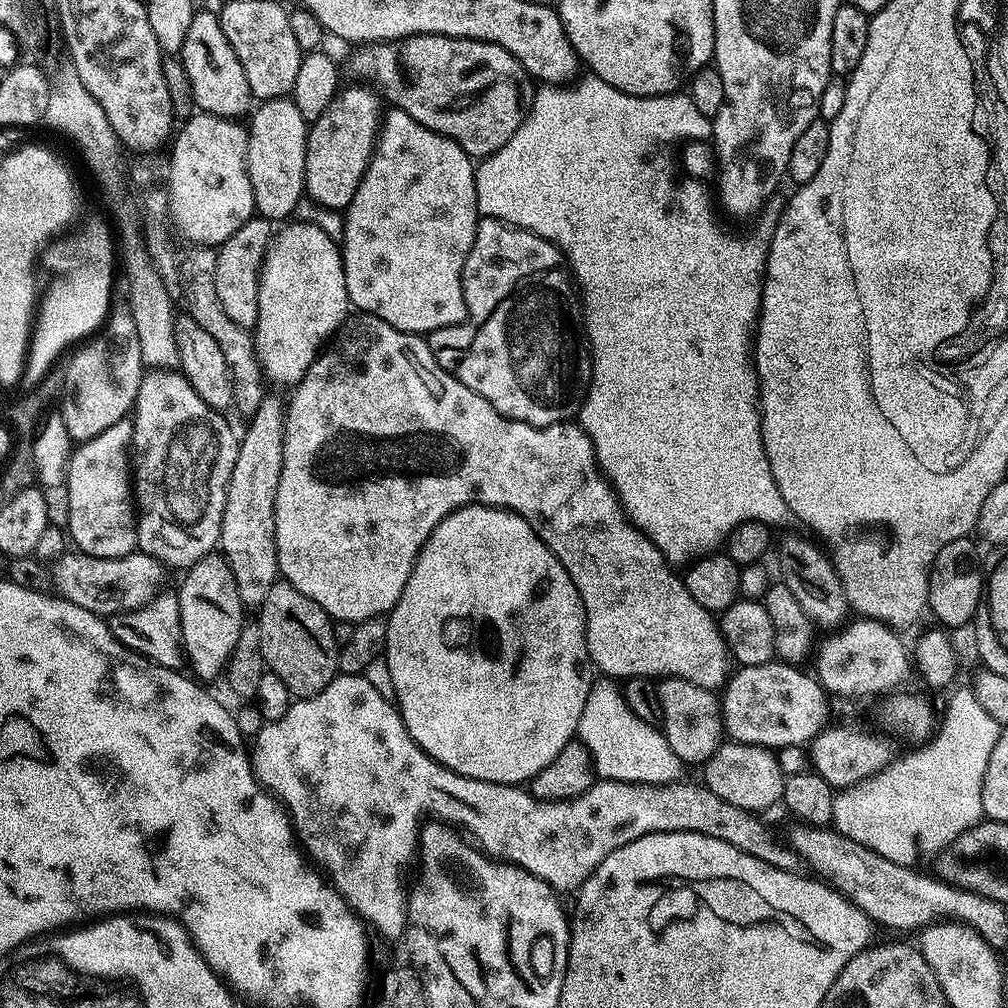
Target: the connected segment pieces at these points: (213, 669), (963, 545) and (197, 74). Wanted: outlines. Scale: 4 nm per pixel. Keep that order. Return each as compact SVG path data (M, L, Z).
M209 554L201 558L183 573L184 581L180 584L178 595L180 598L180 639L184 642L187 663L192 663L191 671L201 681L208 680L225 671L228 659L234 650L234 642L238 642L238 634L242 634L246 623L246 605L238 594L238 586L234 582L234 574L230 570L228 561L220 554Z
M972 536L954 538L954 542L938 550L932 563L932 573L928 579L928 608L948 630L960 628L963 624L971 625L980 608L980 598L984 595L986 573L974 541Z
M197 11L186 33L184 48L178 56L184 61L184 69L190 78L199 111L208 112L211 116L240 118L244 111L247 113L253 107L254 97L246 82L242 62L238 62L238 54L234 54L230 42L226 42L226 34L222 34L220 18L215 11Z

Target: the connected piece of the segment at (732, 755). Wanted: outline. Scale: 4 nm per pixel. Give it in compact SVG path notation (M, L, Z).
M737 740L721 743L718 750L702 766L702 783L705 788L710 789L718 798L730 802L730 806L738 806L741 813L756 812L752 814L762 814L767 808L772 808L775 804L779 805L784 799L784 777L783 770L778 766L776 752L771 748L763 748L757 744L743 744Z

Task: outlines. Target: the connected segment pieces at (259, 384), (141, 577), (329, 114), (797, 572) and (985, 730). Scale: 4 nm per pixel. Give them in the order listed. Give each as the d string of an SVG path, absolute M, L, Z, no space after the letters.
M147 223L144 227L144 241L150 250L150 256L158 272L162 274L162 282L166 282L166 290L178 296L180 292L181 298L184 299L183 311L190 318L194 318L194 322L198 322L198 326L202 326L202 330L206 330L206 334L214 338L214 342L218 342L232 379L232 402L235 411L240 411L244 418L251 418L264 401L266 377L256 357L253 333L230 322L226 310L222 310L222 302L218 302L218 294L214 291L216 248L175 244L169 225L164 224Z
M69 550L50 564L50 580L55 591L65 600L90 610L96 616L107 618L119 612L129 612L148 603L161 589L165 565L142 551L118 558L98 558L79 550Z
M345 87L343 90L337 91L336 96L330 102L330 106L326 106L326 110L322 110L322 114L319 118L311 121L308 129L304 191L309 199L324 208L335 210L347 209L348 203L354 198L354 194L366 174L378 135L378 123L382 118L380 108L381 101L378 99L377 93L373 91L371 87L356 87L360 88L346 89L347 87Z
M788 540L781 546L780 572L784 575L781 576L782 583L788 587L790 594L794 594L794 598L798 598L802 610L806 610L817 629L836 630L849 619L848 599L831 559L809 540Z
M964 690L957 696L952 696L948 700L948 709L944 712L944 721L940 724L940 729L936 732L936 737L932 740L929 748L924 748L921 752L912 752L909 756L893 759L880 772L873 773L872 776L865 777L864 780L857 781L856 784L849 785L848 788L836 792L836 801L834 802L834 814L832 815L832 824L835 831L841 832L846 838L850 838L854 842L858 842L862 846L866 846L870 850L874 850L874 854L882 854L882 858L890 858L890 862L898 862L909 866L915 865L915 860L920 860L923 856L929 858L935 857L943 848L947 848L949 844L957 840L962 833L970 830L973 826L980 823L984 816L982 810L982 782L986 778L986 762L990 762L990 758L980 758L980 756L990 756L990 750L986 750L986 744L994 744L988 738L990 736L998 736L1002 725L994 718L990 718L990 714L986 714L986 710L982 710L982 702L978 702L978 698L972 691Z

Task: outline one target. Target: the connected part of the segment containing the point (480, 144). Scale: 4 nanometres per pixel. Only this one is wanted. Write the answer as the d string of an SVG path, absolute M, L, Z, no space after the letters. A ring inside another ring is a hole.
M407 36L404 40L364 44L357 47L348 60L348 68L357 76L357 81L371 86L393 108L400 108L414 122L450 138L468 156L483 158L493 156L510 138L514 130L522 126L524 114L532 103L533 85L524 67L502 46L467 40L457 36Z

